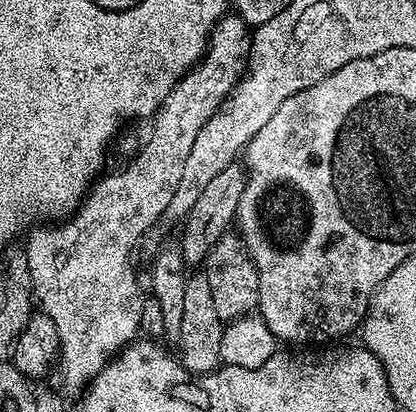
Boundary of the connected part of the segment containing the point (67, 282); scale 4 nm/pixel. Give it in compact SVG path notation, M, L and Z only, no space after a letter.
M226 16L213 27L205 55L181 77L181 82L175 84L161 105L165 112L165 126L169 126L169 138L161 134L161 142L165 143L165 150L173 146L173 150L169 150L173 158L165 158L165 154L149 154L149 158L145 158L145 182L141 182L137 174L125 174L125 178L113 178L113 182L102 182L98 178L89 187L85 201L68 218L60 224L41 224L28 231L29 247L24 247L23 253L29 265L33 297L40 311L49 316L58 329L61 378L76 392L84 391L93 377L109 365L123 347L138 337L146 295L141 294L137 274L129 263L129 253L141 236L164 217L167 204L171 204L171 196L175 196L173 182L179 184L177 170L183 170L183 164L191 152L191 144L195 144L195 136L199 136L203 124L207 124L207 120L215 117L225 105L229 93L237 87L237 82L245 73L249 64L250 41L251 28L236 16Z

